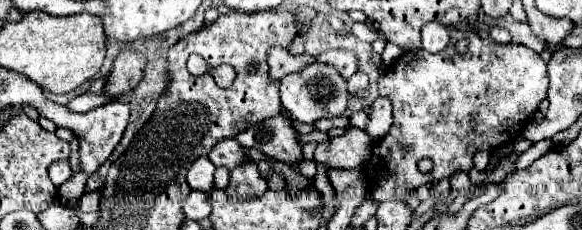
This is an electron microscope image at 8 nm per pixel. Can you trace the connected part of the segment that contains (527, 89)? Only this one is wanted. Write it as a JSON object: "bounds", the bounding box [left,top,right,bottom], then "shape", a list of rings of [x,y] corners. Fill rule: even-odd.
{"bounds":[377,28,549,200],"shape":[[[451,28],[451,40],[445,50],[431,54],[425,50],[405,52],[401,54],[385,74],[377,80],[379,96],[385,96],[393,104],[393,126],[391,132],[397,134],[397,152],[401,154],[403,168],[401,172],[389,168],[389,162],[383,160],[385,176],[383,180],[383,196],[387,200],[397,194],[397,200],[407,200],[409,190],[417,188],[427,182],[437,182],[441,176],[453,176],[457,172],[467,172],[473,168],[473,156],[479,150],[497,150],[501,144],[511,144],[515,138],[521,136],[523,128],[529,124],[531,116],[537,112],[539,102],[547,98],[549,78],[547,78],[547,64],[545,60],[531,48],[521,44],[497,44],[491,38],[479,38],[475,32]],[[459,40],[467,40],[469,48],[465,54],[457,54],[455,44]],[[421,158],[433,160],[433,170],[423,174],[417,168]]]}

